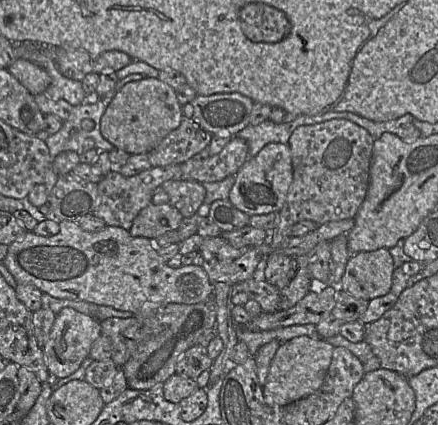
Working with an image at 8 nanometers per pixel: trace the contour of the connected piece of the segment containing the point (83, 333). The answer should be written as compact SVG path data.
M65 307L56 314L49 338L43 346L45 363L51 375L64 378L74 373L89 357L94 341L101 336L100 321Z

